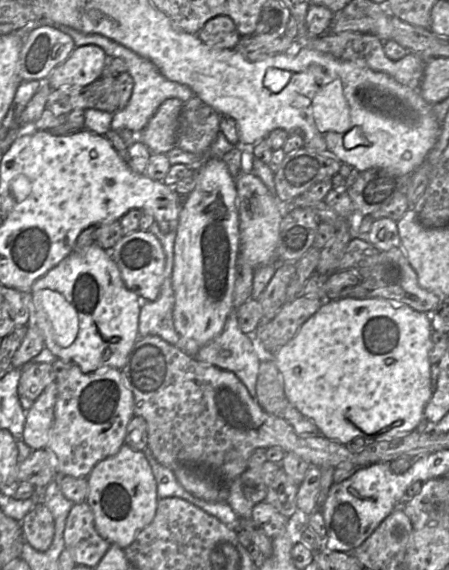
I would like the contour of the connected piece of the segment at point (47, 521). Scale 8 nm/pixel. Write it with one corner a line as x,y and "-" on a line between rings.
38,503
22,520
25,542
39,552
46,551
54,538
54,519
44,503

